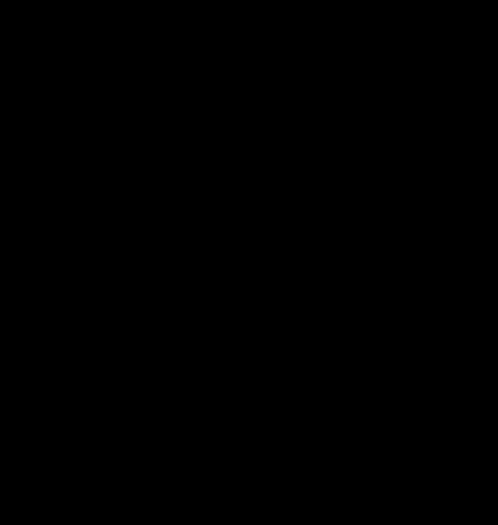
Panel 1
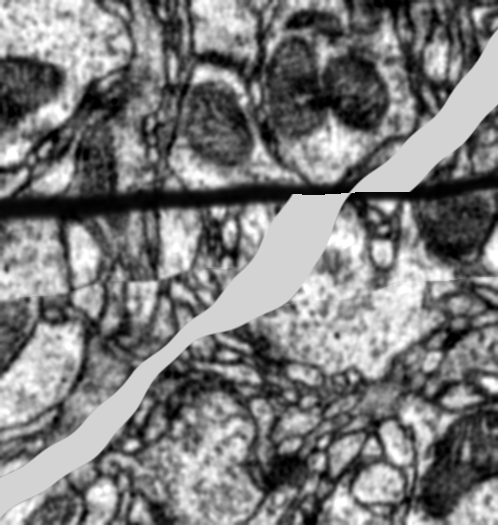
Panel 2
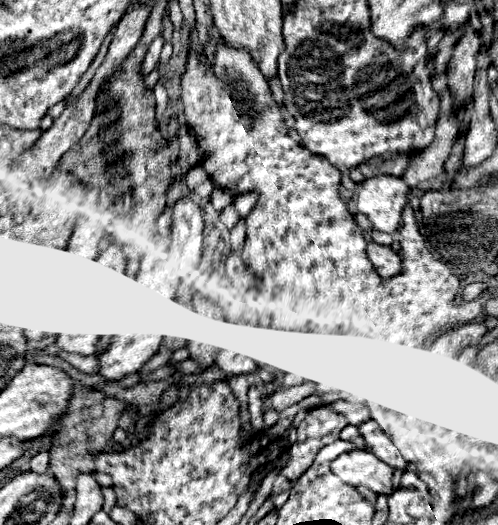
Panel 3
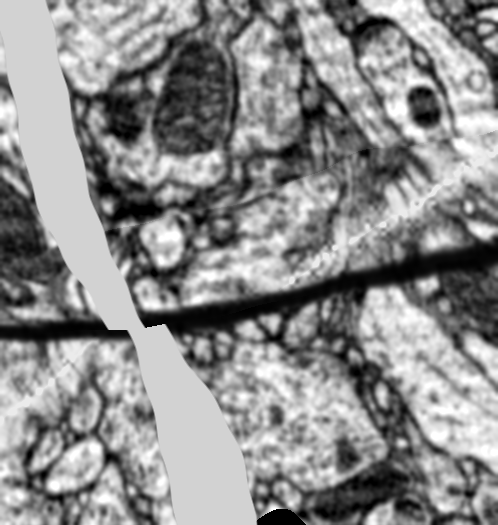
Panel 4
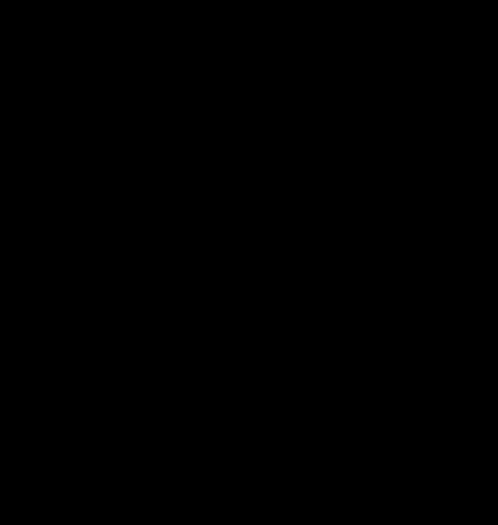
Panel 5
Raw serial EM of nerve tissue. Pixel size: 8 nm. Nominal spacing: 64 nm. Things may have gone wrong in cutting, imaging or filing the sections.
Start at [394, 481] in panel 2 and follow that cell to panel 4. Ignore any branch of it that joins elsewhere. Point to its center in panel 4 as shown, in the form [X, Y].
[82, 465]

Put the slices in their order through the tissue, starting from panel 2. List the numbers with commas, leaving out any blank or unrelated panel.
2, 3, 4

